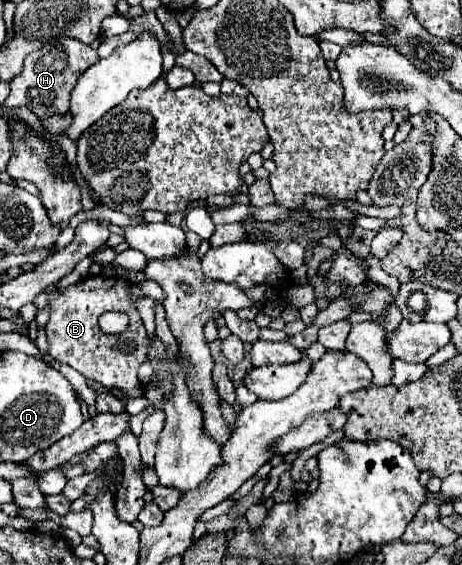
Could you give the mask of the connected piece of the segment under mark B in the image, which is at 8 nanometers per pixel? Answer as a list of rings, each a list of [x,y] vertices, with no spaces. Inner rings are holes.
[[[90,275],[76,285],[70,285],[66,289],[60,289],[58,293],[50,293],[50,319],[46,327],[48,337],[48,353],[58,361],[74,367],[84,377],[90,377],[94,381],[100,381],[104,387],[118,387],[128,397],[140,397],[144,395],[144,387],[138,381],[138,367],[148,357],[148,333],[144,329],[144,323],[140,319],[140,313],[136,309],[136,299],[146,297],[138,285],[130,283],[128,279],[120,275]],[[100,307],[106,307],[106,311],[122,311],[130,315],[130,327],[128,331],[120,335],[104,333],[98,325]]]

